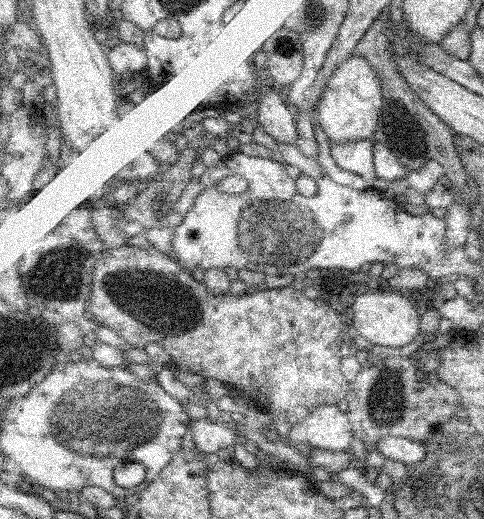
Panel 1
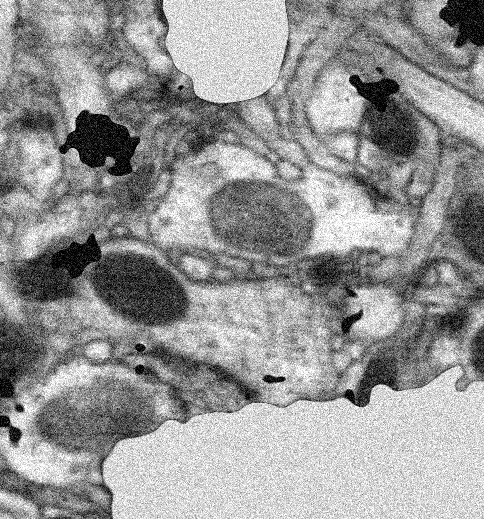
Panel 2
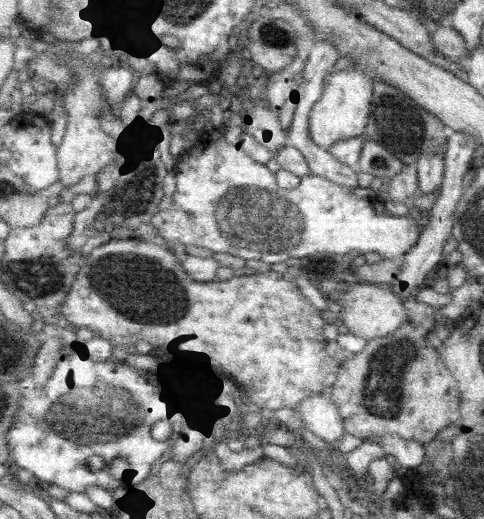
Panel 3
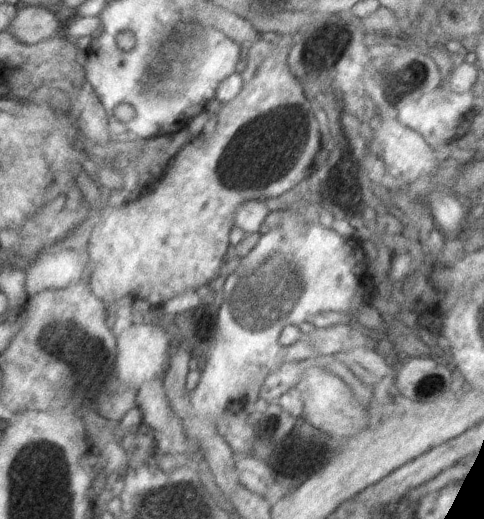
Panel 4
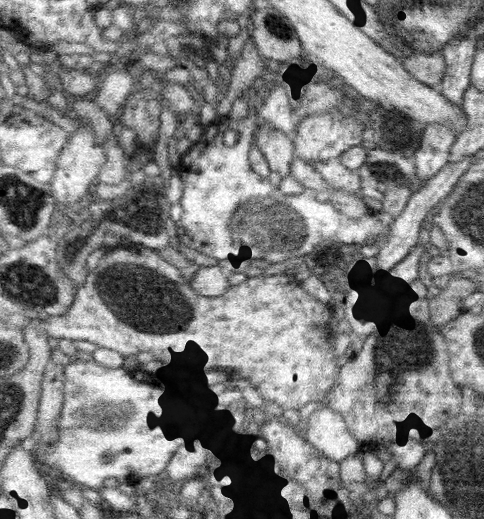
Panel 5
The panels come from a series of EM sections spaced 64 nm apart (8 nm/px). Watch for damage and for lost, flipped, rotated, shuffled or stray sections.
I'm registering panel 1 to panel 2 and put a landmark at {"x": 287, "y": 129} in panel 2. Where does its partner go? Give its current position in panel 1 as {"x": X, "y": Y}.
{"x": 307, "y": 145}

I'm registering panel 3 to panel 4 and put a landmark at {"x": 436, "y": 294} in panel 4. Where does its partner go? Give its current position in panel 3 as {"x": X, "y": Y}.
{"x": 184, "y": 68}

